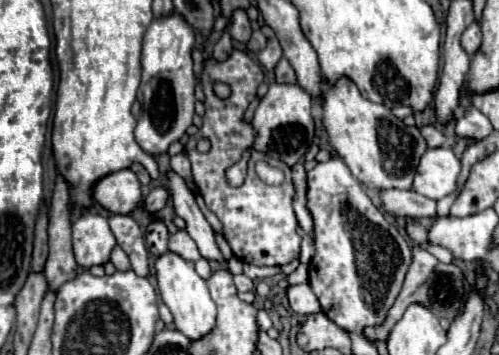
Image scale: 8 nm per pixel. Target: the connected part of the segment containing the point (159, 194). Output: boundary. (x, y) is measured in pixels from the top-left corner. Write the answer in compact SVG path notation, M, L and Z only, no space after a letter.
M159 186L159 188L153 188L153 190L149 192L149 196L145 198L145 202L143 202L143 208L145 208L145 212L153 214L153 212L161 210L161 208L165 206L167 198L169 198L169 194L167 194L167 190L165 190L163 186Z

